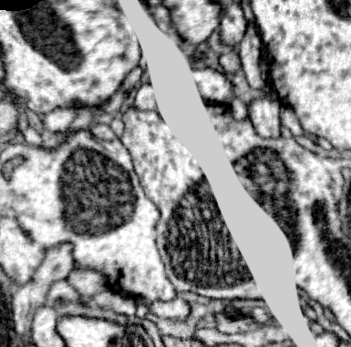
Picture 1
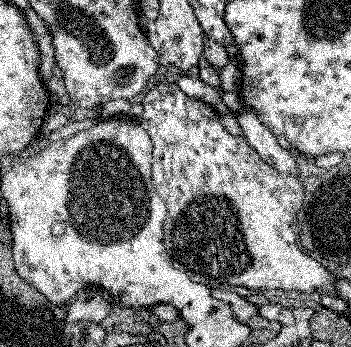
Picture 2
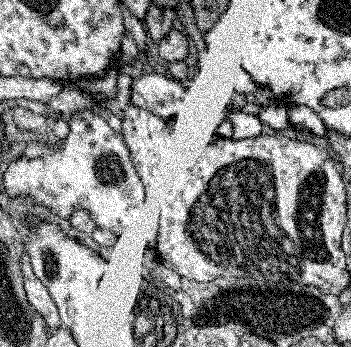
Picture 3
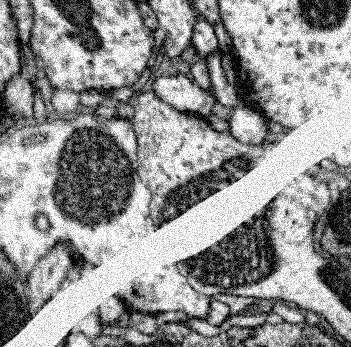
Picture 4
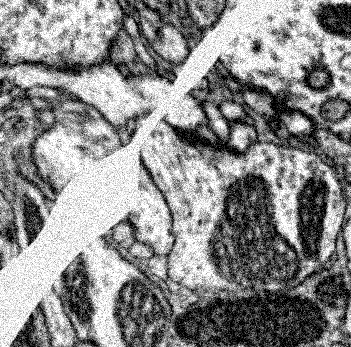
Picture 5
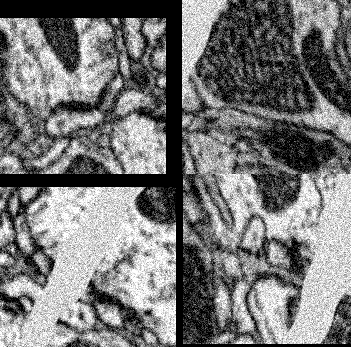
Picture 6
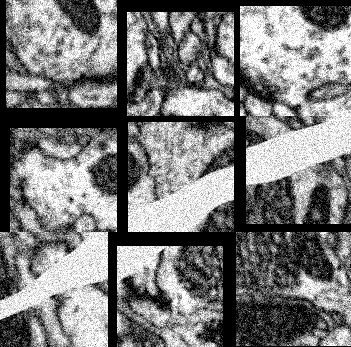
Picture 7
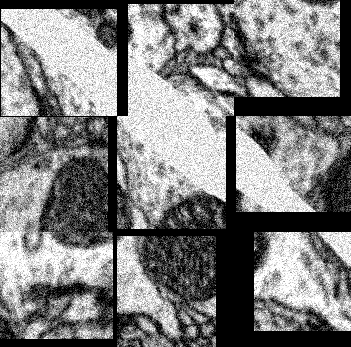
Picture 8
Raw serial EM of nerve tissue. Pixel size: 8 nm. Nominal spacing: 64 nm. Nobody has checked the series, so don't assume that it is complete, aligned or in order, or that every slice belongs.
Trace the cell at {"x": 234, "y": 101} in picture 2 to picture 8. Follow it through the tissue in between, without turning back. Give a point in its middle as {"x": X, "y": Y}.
{"x": 238, "y": 68}

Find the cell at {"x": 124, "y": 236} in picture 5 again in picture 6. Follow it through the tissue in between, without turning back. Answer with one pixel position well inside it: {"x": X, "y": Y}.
{"x": 254, "y": 236}

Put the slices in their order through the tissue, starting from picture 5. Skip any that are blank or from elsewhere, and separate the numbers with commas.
5, 3, 7, 6, 1, 4, 8, 2

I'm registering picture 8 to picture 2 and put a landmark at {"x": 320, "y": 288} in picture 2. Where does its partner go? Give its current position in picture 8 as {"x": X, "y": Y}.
{"x": 309, "y": 299}

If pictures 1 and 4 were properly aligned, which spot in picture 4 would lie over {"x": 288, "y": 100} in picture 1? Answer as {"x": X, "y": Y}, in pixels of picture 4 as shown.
{"x": 263, "y": 102}

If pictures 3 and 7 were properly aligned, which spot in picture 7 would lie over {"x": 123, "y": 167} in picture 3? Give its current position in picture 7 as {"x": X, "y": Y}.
{"x": 133, "y": 166}

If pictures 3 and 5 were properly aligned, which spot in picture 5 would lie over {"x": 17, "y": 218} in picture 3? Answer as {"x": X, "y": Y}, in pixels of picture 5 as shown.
{"x": 16, "y": 208}

